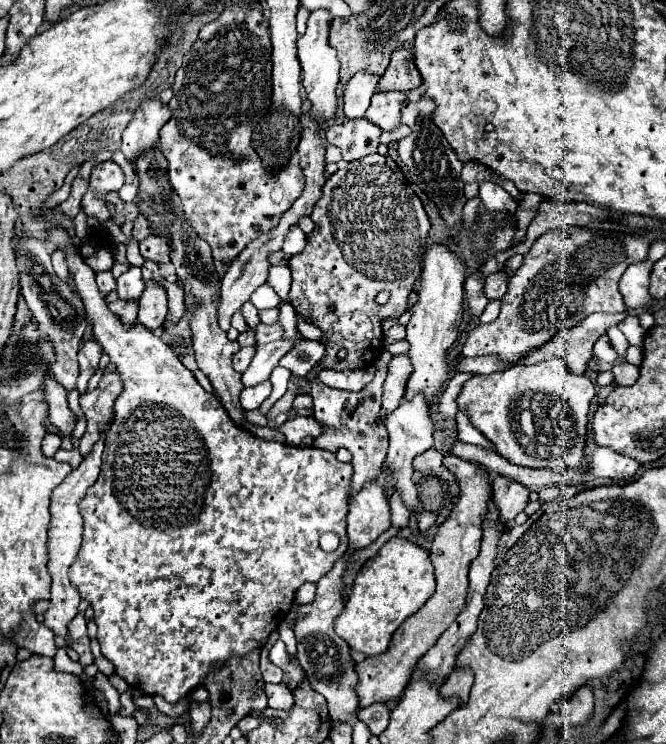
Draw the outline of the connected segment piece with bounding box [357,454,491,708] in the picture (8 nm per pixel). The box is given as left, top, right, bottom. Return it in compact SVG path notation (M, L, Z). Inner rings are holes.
M453 454L445 456L443 464L457 476L461 494L459 494L459 502L451 510L449 518L439 526L439 532L437 532L433 546L431 546L429 558L431 558L431 564L435 568L437 590L425 602L425 606L419 612L415 612L409 620L405 620L397 628L387 652L383 652L381 656L365 658L363 662L357 664L357 674L359 674L357 694L359 694L361 708L365 708L373 702L387 702L391 698L399 698L403 694L415 662L431 646L437 644L439 634L447 630L449 622L453 622L453 618L461 612L461 606L465 602L469 564L479 554L481 536L483 536L483 520L485 520L487 510L489 510L487 506L489 506L489 500L491 500L491 476L485 470L485 466L481 466L479 462L463 460L463 458L453 456Z

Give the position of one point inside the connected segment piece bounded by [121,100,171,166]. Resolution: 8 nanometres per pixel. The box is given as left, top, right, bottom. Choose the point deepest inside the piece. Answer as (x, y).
(141, 135)

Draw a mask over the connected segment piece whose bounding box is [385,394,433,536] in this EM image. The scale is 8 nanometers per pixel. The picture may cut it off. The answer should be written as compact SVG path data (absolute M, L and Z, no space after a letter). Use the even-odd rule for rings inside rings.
M415 394L411 400L403 400L401 406L389 414L385 418L385 426L389 430L389 452L385 458L385 472L389 478L389 484L393 490L397 490L401 494L403 504L409 508L411 516L409 516L409 524L407 528L411 530L413 536L419 536L419 528L417 528L417 514L419 514L419 498L417 498L417 486L413 482L413 458L425 450L429 450L433 446L433 420L429 416L429 406L425 402L425 398L421 398L421 394Z

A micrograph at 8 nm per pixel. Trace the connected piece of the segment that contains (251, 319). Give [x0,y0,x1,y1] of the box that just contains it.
[241,302,259,328]

